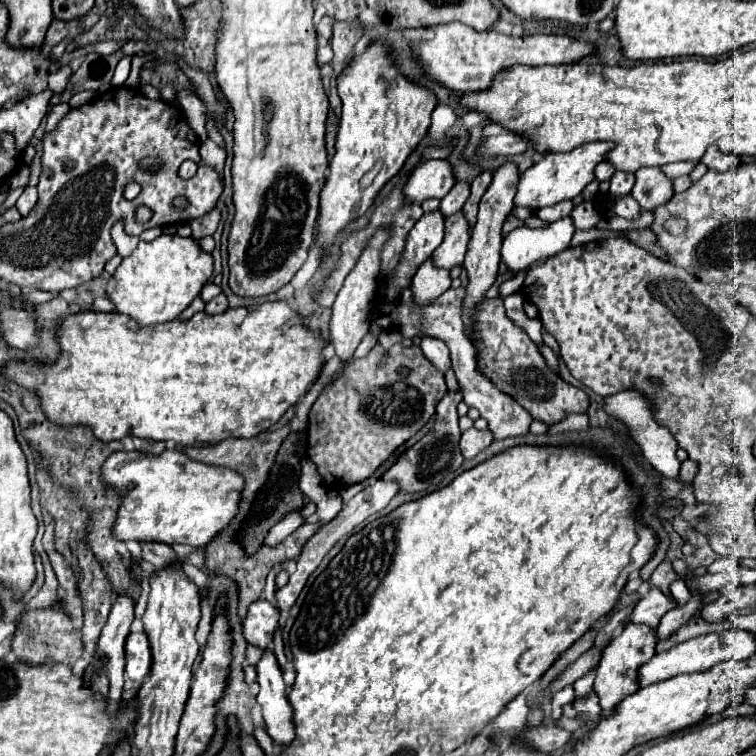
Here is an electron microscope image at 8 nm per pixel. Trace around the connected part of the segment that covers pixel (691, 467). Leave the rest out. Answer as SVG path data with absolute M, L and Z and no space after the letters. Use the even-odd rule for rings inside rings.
M684 460L682 468L680 468L680 482L684 482L686 486L690 486L694 482L694 474L696 474L696 462Z

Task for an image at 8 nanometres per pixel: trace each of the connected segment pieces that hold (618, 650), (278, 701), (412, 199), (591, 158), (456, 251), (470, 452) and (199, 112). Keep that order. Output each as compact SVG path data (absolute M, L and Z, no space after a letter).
M626 622L622 632L618 636L614 636L610 640L610 644L604 648L602 660L596 668L596 682L594 682L594 690L600 696L600 706L602 706L604 714L612 712L620 700L624 700L628 694L638 690L636 672L644 662L648 662L656 654L656 650L654 650L656 642L658 642L656 630L648 630L648 626L636 626L632 622Z
M264 650L260 662L256 664L256 670L260 684L258 704L262 706L266 730L276 746L286 746L294 740L292 706L288 704L282 670L272 650Z
M426 160L414 168L402 188L404 204L422 204L430 198L444 198L454 186L452 168L444 160Z
M588 142L588 144L574 148L572 152L546 154L542 162L530 166L524 174L520 174L514 206L526 206L532 210L540 210L544 206L554 206L562 200L572 200L584 190L586 184L594 180L594 166L604 160L610 148L612 148L612 142Z
M458 212L448 216L444 222L444 240L438 246L438 250L432 254L434 266L444 270L452 270L454 266L460 266L466 256L468 240L470 240L470 226L464 214Z
M470 428L466 432L462 432L460 438L460 450L464 458L474 458L478 452L482 452L486 446L490 446L490 442L494 440L490 430L476 430Z
M182 92L178 96L178 102L184 110L184 116L190 124L190 128L198 134L200 140L206 140L206 130L204 130L204 104L202 100L198 100L198 96L194 96L192 92Z

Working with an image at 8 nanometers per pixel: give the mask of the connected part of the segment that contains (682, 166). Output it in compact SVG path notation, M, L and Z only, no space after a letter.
M674 162L674 164L668 164L668 166L662 166L660 170L668 176L668 178L678 178L678 176L684 176L684 174L690 174L690 170L694 168L696 162Z

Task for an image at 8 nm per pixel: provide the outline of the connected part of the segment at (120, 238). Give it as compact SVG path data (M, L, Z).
M122 222L114 224L114 228L112 228L112 240L114 240L114 244L116 244L116 248L118 248L118 254L120 254L122 258L128 256L128 254L138 246L138 242L140 242L138 236L128 236L128 234L124 232Z

